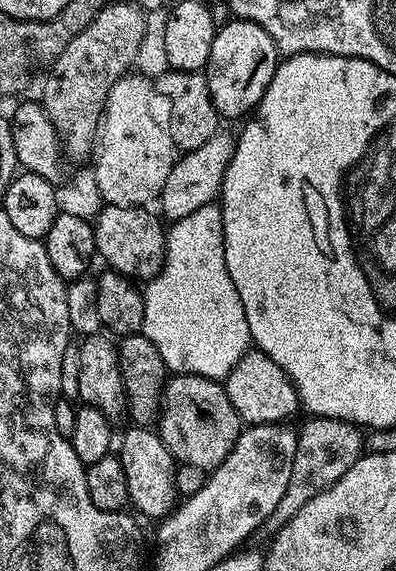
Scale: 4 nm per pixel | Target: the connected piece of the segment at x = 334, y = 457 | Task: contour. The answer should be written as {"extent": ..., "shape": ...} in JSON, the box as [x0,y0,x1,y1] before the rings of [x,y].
{"extent":[262,415,365,537],"shape":[[[325,415],[308,417],[305,420],[298,427],[294,461],[290,465],[290,481],[286,481],[286,493],[282,493],[282,501],[278,501],[274,513],[266,517],[262,526],[263,533],[268,537],[277,535],[288,524],[290,517],[294,517],[294,513],[298,513],[298,509],[302,509],[302,505],[310,501],[310,497],[318,497],[318,493],[334,485],[334,481],[338,481],[338,477],[342,477],[342,473],[346,473],[350,465],[359,461],[365,450],[364,439],[360,436],[362,431],[357,424]]]}

